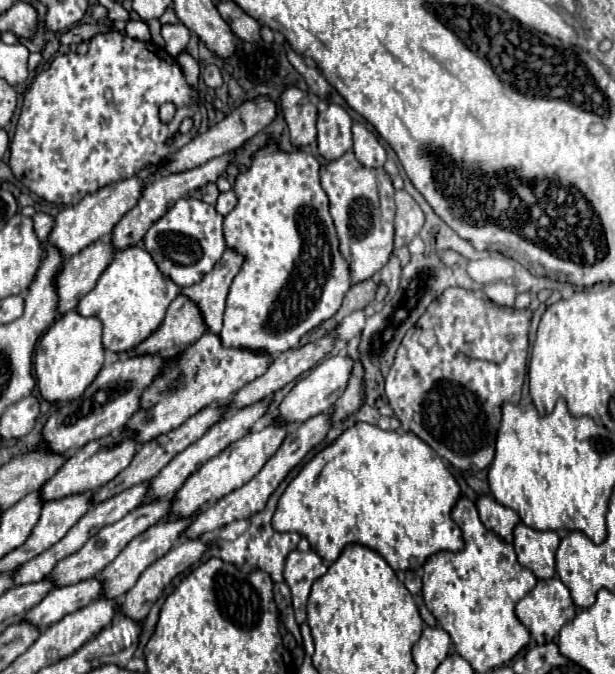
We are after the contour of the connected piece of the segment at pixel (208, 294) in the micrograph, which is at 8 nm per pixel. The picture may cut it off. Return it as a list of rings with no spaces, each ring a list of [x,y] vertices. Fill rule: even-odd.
[[[227,248],[223,258],[215,264],[215,268],[199,282],[189,288],[183,288],[181,292],[189,296],[203,312],[203,318],[213,334],[221,332],[223,326],[223,308],[227,300],[227,292],[231,286],[231,280],[239,274],[239,268],[243,266],[243,256],[235,252],[235,248]]]

